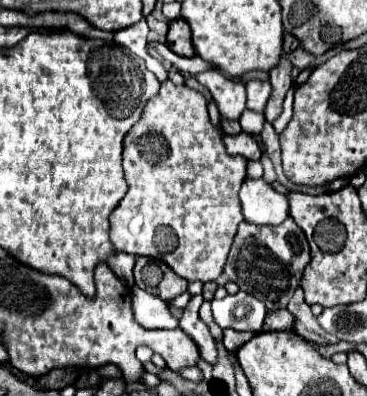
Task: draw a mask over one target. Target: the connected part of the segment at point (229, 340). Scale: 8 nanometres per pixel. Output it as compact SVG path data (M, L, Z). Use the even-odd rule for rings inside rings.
M226 330L224 332L224 346L228 352L236 352L240 346L244 346L252 336L256 336L256 332L250 332L250 334L238 334L234 330Z

